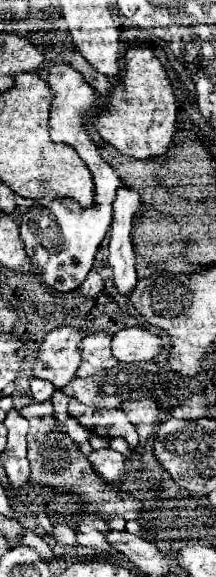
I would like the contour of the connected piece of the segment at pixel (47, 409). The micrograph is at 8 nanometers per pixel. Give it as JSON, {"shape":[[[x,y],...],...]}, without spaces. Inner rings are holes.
{"shape":[[[30,403],[22,409],[24,417],[30,423],[30,433],[28,433],[28,461],[32,467],[32,477],[36,483],[42,483],[46,487],[58,489],[58,491],[72,491],[84,499],[80,503],[86,513],[100,517],[100,519],[110,519],[110,517],[122,517],[126,521],[138,519],[140,517],[140,503],[136,503],[134,497],[130,495],[120,495],[116,493],[110,485],[102,483],[100,477],[90,469],[86,455],[78,451],[78,447],[72,443],[72,439],[66,433],[56,433],[52,431],[54,419],[52,419],[52,403]]]}

